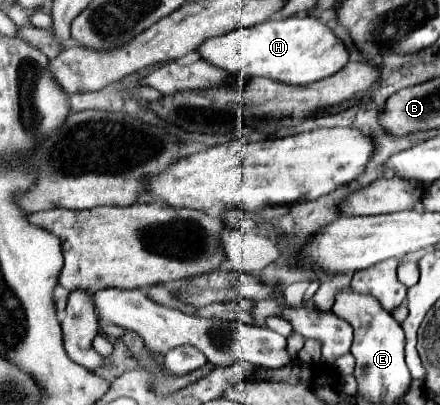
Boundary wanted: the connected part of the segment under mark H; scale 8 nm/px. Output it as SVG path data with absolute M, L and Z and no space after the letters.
M313 16L283 18L263 22L251 28L239 28L223 36L209 38L199 46L203 60L231 74L263 76L285 84L311 84L333 76L349 62L347 46L337 34Z

